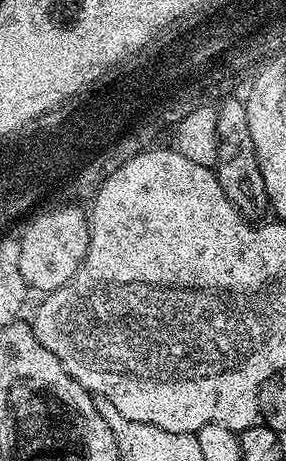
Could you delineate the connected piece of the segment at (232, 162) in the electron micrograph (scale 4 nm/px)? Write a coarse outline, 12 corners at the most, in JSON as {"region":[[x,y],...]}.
{"region":[[244,100],[216,110],[215,172],[250,219],[270,212]]}

